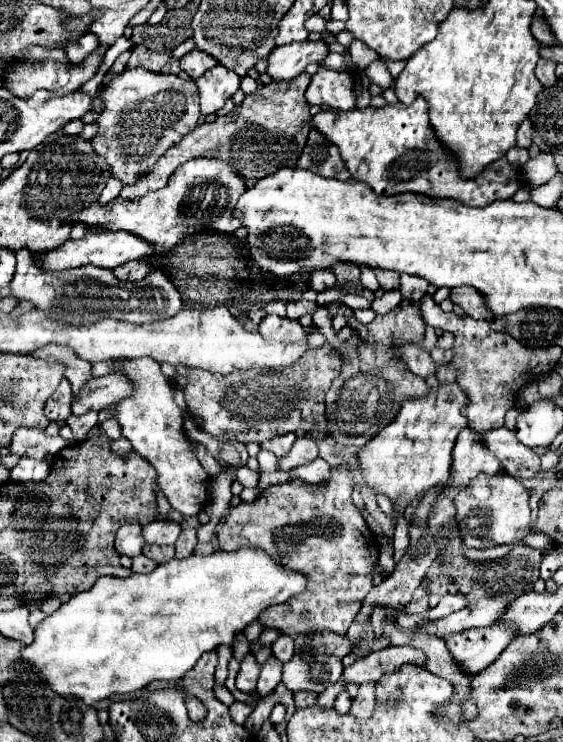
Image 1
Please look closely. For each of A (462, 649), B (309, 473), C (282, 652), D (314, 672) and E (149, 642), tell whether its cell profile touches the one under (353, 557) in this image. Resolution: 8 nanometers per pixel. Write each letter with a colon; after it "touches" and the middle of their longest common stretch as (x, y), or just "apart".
A: apart
B: touches (330, 476)
C: touches (287, 635)
D: touches (319, 633)
E: touches (271, 558)

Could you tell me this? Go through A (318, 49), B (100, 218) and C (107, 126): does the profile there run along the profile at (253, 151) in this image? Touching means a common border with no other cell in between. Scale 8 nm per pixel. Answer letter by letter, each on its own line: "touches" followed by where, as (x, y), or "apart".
A: touches (288, 80)
B: touches (185, 163)
C: touches (158, 160)

